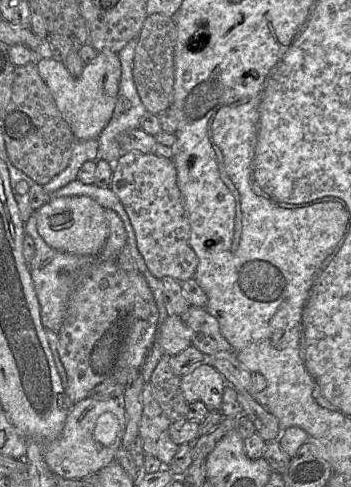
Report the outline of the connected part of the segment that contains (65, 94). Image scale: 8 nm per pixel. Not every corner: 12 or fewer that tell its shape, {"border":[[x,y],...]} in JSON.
{"border":[[98,52],[73,77],[36,65],[74,137],[98,138],[121,78],[118,53]]}

